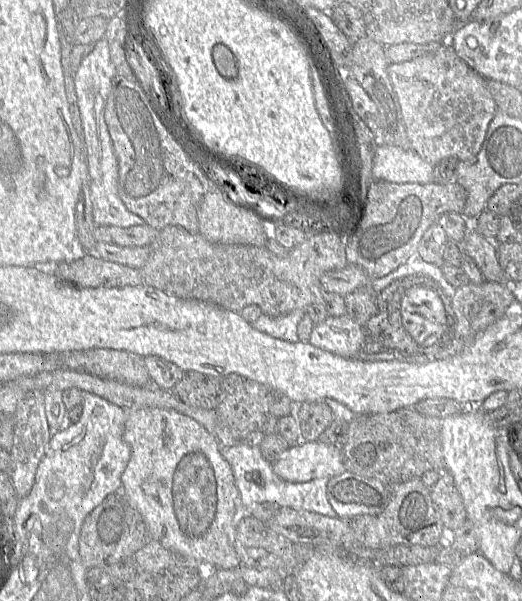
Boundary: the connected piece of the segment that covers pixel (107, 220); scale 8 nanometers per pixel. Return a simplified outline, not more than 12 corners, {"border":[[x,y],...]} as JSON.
{"border":[[103,37],[74,84],[95,226],[143,225],[118,195],[104,120],[116,68]]}

